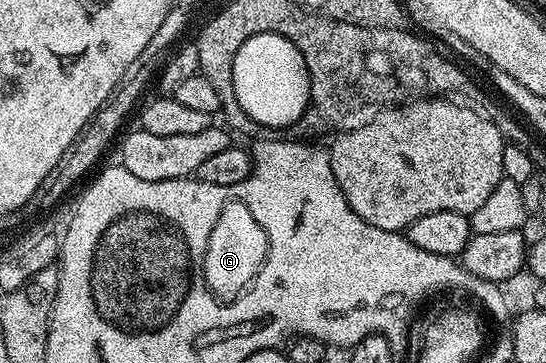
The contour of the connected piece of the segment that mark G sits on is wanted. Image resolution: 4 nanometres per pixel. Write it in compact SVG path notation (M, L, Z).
M234 198L228 199L218 213L203 257L203 275L210 293L219 301L234 301L259 274L267 252L268 238L248 206Z

